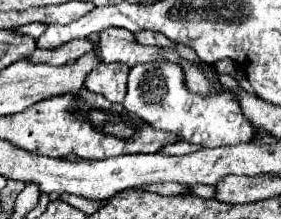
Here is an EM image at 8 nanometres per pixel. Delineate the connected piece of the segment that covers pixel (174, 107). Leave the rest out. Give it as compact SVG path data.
M146 62L134 66L128 76L124 108L156 130L174 134L178 142L188 142L200 148L262 144L254 138L254 126L246 122L234 92L222 90L222 94L210 94L210 98L190 94L190 90L186 90L186 74L182 74L182 66L176 62Z

